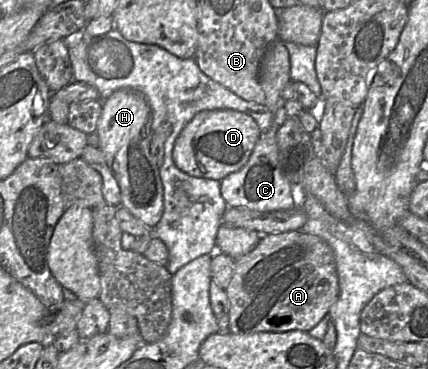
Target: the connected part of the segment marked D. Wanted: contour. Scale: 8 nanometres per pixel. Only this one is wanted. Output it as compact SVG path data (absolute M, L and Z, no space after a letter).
M232 109L205 110L196 114L179 134L173 160L191 176L221 181L246 165L261 134L257 122L247 113Z

